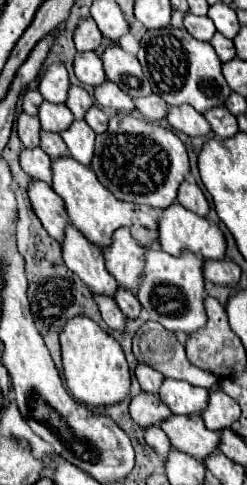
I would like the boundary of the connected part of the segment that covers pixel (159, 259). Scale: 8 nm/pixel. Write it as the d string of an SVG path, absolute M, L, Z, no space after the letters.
M148 251L146 265L140 277L138 301L144 309L150 311L150 319L160 323L170 331L184 331L192 333L206 325L206 311L204 311L204 275L202 275L202 257L192 255L190 251L182 251L182 255L172 257L164 251Z

